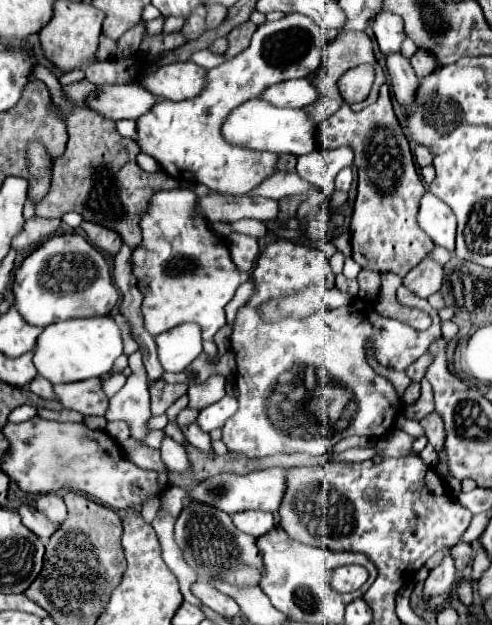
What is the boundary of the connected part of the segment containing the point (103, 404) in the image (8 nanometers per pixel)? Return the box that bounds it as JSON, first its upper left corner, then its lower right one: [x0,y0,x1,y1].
[54,378,108,416]

